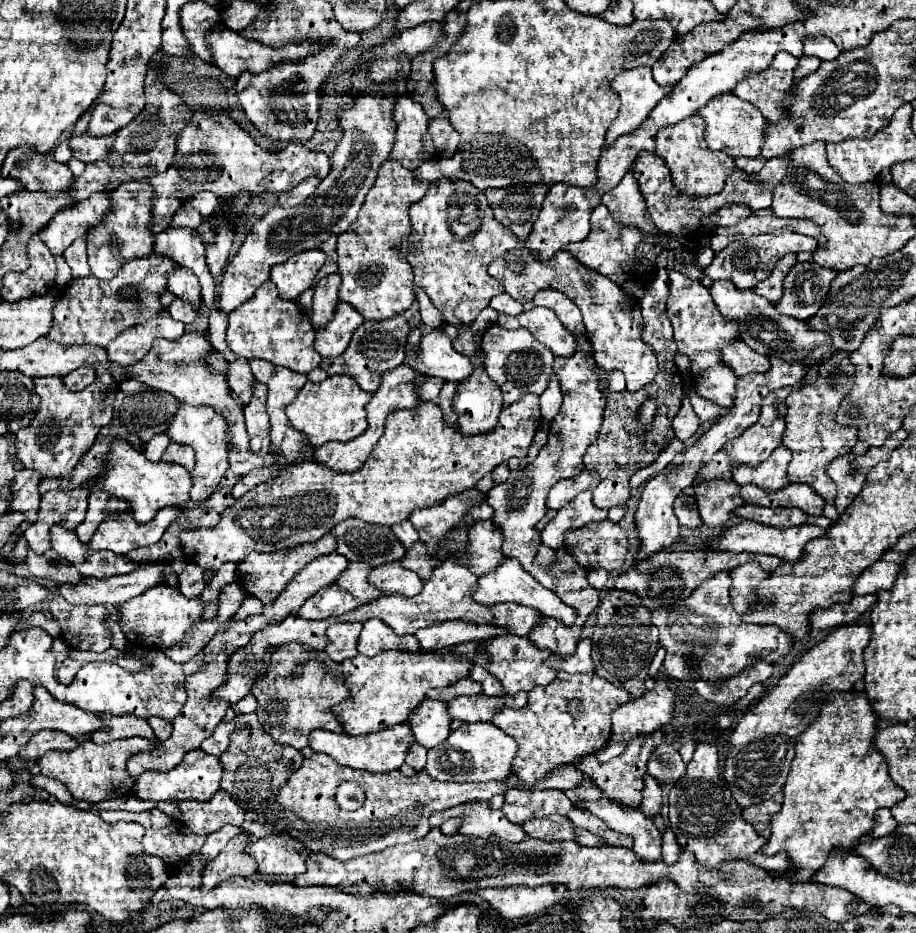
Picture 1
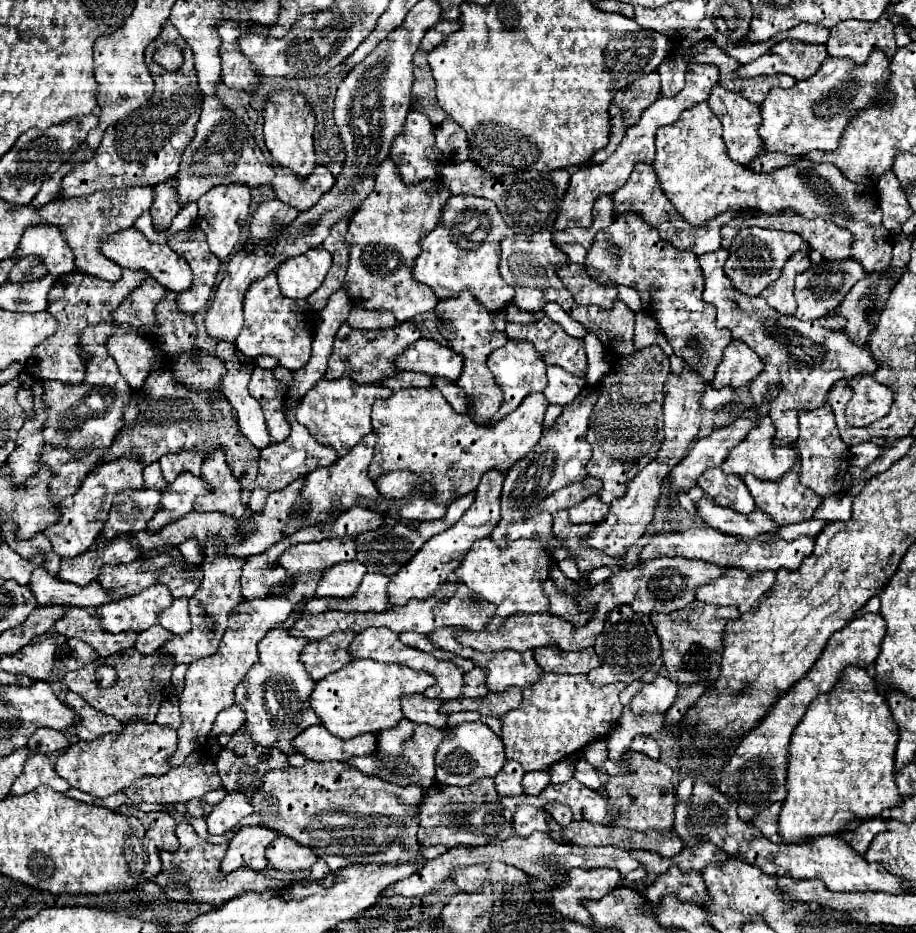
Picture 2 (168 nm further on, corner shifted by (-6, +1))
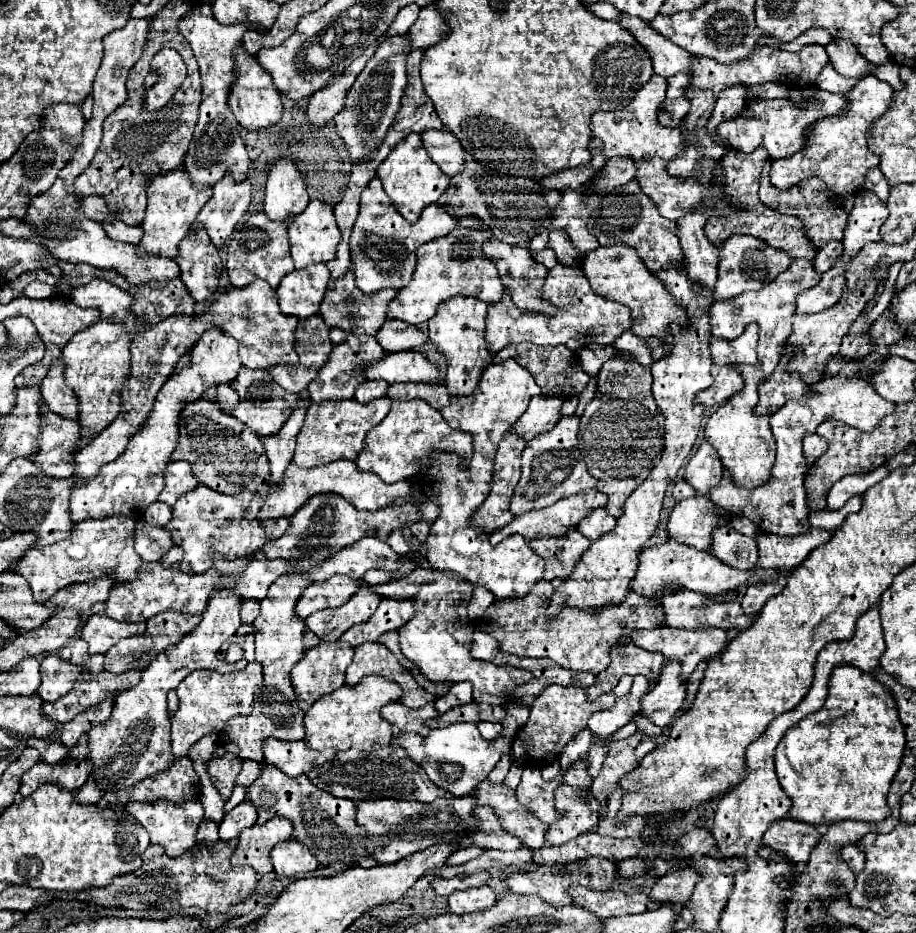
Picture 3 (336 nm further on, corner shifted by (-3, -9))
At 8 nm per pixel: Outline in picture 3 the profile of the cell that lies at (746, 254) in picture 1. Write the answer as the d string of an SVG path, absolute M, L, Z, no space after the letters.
M733 236L719 246L719 276L715 286L715 300L733 300L747 290L761 290L771 284L781 272L789 268L793 258L779 248L767 246L753 236Z

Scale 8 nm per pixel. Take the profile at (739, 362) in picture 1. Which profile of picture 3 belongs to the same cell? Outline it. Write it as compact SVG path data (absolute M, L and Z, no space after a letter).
M725 364L725 366L713 366L711 368L713 374L713 386L709 386L707 390L697 394L697 402L705 404L705 406L715 406L715 404L725 404L725 400L729 400L733 394L737 394L745 384L741 380L741 374L737 372L737 368L733 364Z

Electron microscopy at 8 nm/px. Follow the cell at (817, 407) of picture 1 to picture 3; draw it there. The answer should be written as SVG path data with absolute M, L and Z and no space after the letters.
M809 434L803 438L803 454L807 460L807 470L817 464L817 460L825 454L825 448L827 448L827 440L819 434Z

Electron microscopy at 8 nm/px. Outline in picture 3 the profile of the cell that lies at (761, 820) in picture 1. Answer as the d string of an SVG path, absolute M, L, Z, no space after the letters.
M785 818L785 820L775 820L767 828L763 842L773 850L789 856L789 860L797 864L805 864L809 860L811 850L819 842L819 838L821 834L817 832L815 826Z

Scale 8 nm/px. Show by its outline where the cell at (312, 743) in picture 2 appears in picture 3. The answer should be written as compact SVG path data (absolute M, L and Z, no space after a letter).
M269 738L265 740L265 760L277 768L281 768L285 774L289 776L301 776L305 772L309 772L309 768L321 766L329 760L333 760L333 756L337 752L325 752L321 754L319 750L309 750L309 746L301 740L301 742L283 742L283 740L275 740Z

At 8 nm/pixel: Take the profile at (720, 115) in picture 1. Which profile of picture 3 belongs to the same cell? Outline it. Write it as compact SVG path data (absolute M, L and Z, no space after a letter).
M731 86L731 88L725 88L721 92L721 96L717 98L715 102L715 108L713 108L713 114L707 122L707 134L713 136L713 140L717 144L723 144L725 150L733 150L729 144L725 144L721 140L721 136L717 136L717 126L725 120L735 120L743 108L745 108L745 90L747 86Z

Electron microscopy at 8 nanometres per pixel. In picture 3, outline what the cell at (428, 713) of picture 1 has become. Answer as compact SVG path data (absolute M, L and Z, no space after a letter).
M393 702L393 704L387 704L381 710L381 716L385 720L389 720L391 724L395 724L401 732L415 732L419 736L427 736L429 734L429 726L425 726L425 722L429 718L439 716L439 712L435 710L433 704L427 704L423 708L413 710L413 708L403 706L401 702Z

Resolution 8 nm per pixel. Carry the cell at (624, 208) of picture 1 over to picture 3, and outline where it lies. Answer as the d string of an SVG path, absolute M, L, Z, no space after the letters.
M625 244L601 246L585 256L583 270L585 270L585 276L587 276L593 292L597 292L599 296L605 296L607 300L621 302L631 308L631 318L633 318L631 330L637 336L641 336L641 338L659 336L663 340L669 340L671 338L669 324L673 324L673 322L679 326L689 324L687 308L677 304L673 300L673 296L665 290L663 282L655 274L651 274L649 268L645 268L645 262L637 256L635 248L629 248Z

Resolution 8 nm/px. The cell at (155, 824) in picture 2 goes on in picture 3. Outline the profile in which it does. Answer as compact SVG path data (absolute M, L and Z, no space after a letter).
M157 800L153 804L129 802L125 806L125 810L143 824L143 828L151 836L151 844L157 844L157 846L163 846L165 848L165 854L167 856L179 856L187 848L193 848L195 846L195 832L197 832L199 822L203 820L203 806L201 806L199 800L189 800L187 804L181 804L181 806L169 804L167 800Z

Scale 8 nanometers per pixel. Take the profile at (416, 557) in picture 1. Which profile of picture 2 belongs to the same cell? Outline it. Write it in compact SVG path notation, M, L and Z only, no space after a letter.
M488 470L478 488L476 488L476 498L472 502L472 506L462 514L462 518L450 526L448 530L444 530L442 534L432 536L420 552L414 554L414 558L402 566L402 570L390 578L388 584L388 604L390 606L406 606L412 598L428 598L436 586L440 586L440 582L448 580L448 574L452 574L456 570L456 566L462 562L464 554L468 552L468 548L472 546L474 540L480 538L488 538L492 534L492 530L498 526L500 522L500 492L502 492L502 482L504 482L504 472L502 470Z

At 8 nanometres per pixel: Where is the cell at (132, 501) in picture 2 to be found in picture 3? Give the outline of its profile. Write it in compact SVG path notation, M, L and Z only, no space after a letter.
M137 520L135 532L135 550L145 562L159 562L159 558L173 546L169 532L165 528L157 528L147 520Z

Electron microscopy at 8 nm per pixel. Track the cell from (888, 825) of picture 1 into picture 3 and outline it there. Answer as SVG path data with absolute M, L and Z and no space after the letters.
M857 844L843 848L843 860L849 864L849 868L853 868L855 874L859 874L865 866L865 854L861 852L861 848Z

